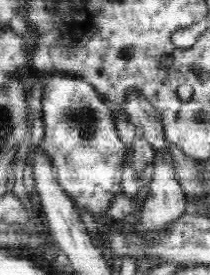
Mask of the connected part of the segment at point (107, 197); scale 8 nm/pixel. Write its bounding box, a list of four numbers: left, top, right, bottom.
[42,74,126,218]

